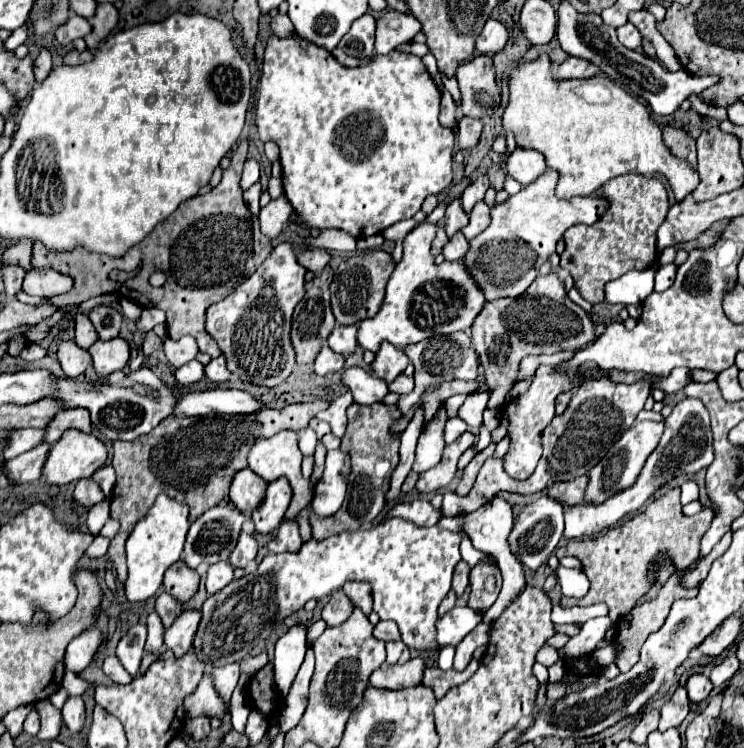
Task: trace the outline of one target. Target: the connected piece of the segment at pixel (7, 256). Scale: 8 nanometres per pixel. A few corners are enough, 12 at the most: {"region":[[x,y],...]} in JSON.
{"region":[[29,240],[15,242],[3,254],[3,262],[31,270]]}

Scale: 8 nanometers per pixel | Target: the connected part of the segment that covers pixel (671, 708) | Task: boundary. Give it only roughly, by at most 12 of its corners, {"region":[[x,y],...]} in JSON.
{"region":[[679,686],[663,704],[657,730],[677,728],[689,714],[687,690]]}

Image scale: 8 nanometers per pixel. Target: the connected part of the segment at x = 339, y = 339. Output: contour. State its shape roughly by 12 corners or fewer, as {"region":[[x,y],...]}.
{"region":[[335,326],[329,334],[333,352],[357,348],[357,326]]}

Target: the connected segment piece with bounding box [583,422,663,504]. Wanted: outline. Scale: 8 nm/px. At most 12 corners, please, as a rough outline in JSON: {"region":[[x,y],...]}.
{"region":[[639,422],[587,474],[583,504],[629,488],[663,422]]}

